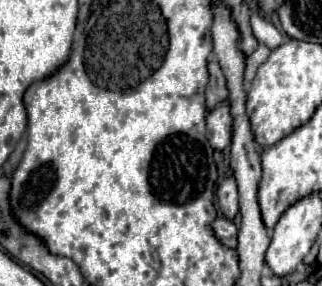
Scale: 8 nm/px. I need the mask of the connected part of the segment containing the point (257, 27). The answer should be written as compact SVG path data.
M252 16L252 30L254 30L254 36L264 44L268 46L270 50L278 48L282 42L284 42L284 34L270 22L270 20L264 20L260 16Z

